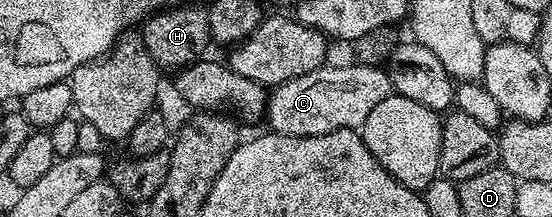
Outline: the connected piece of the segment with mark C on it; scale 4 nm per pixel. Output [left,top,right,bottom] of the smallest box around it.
[265,65,392,137]

